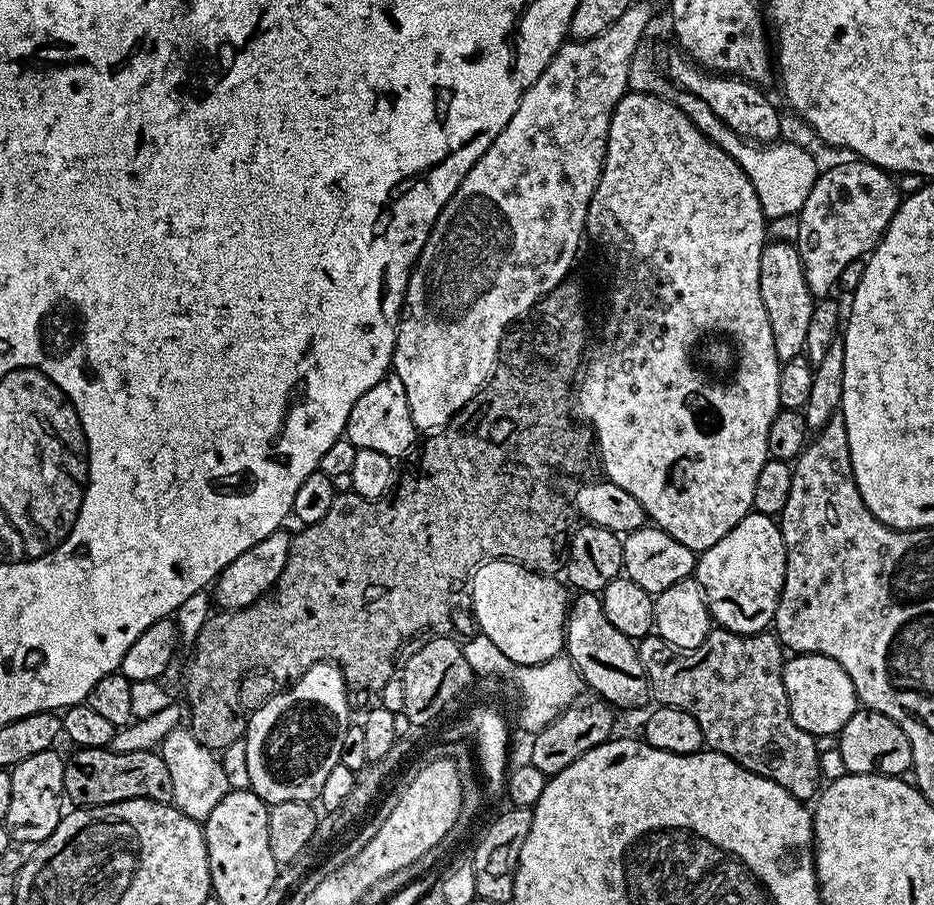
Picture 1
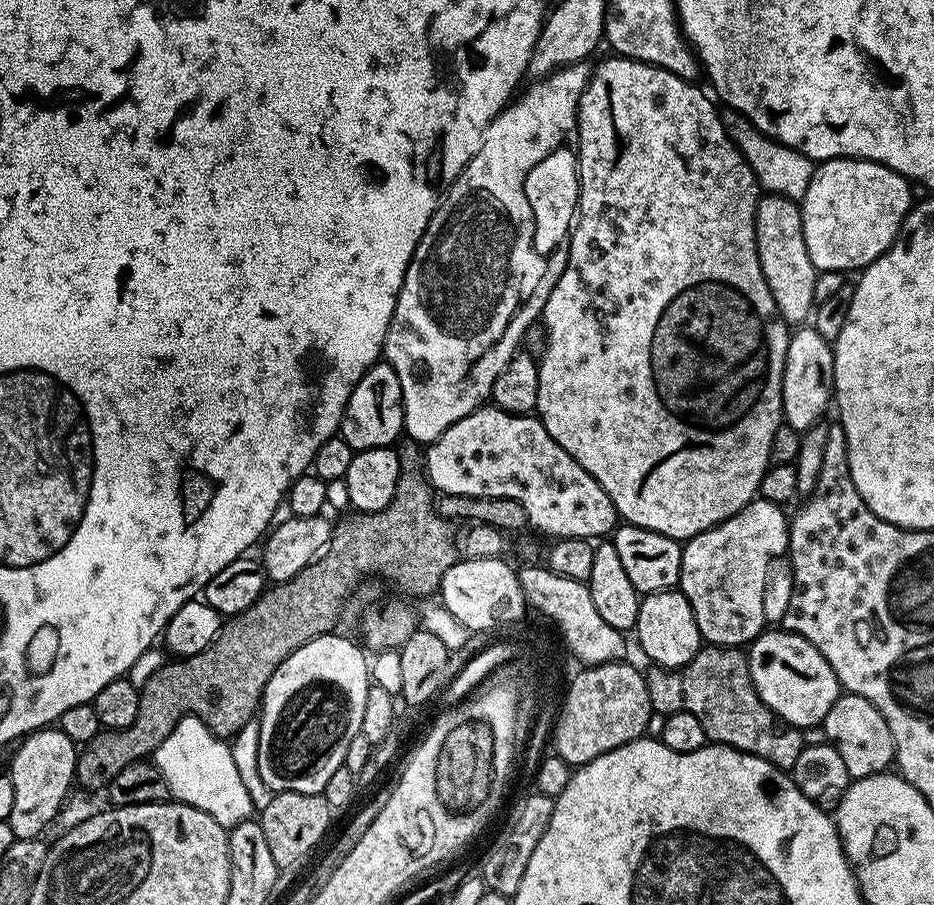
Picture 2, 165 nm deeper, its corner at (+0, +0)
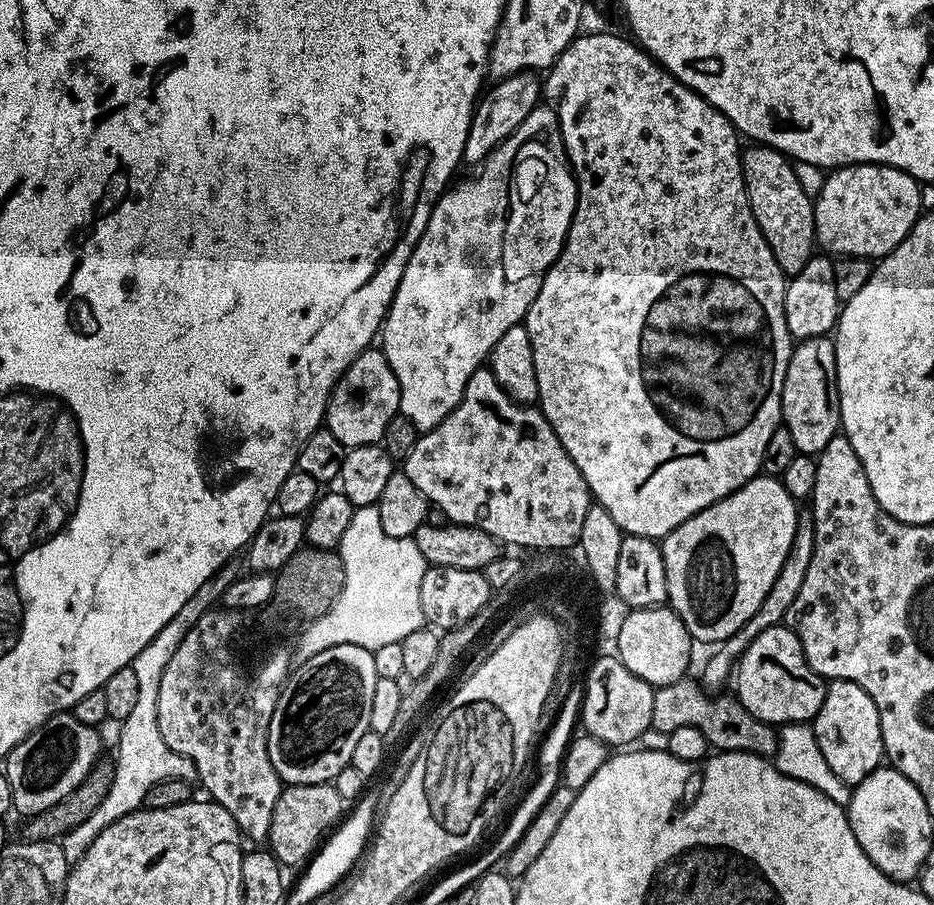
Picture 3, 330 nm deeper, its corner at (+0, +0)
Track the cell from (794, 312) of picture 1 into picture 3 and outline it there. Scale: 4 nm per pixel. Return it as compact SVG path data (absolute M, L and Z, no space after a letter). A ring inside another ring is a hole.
M767 146L752 147L756 148L745 147L740 157L748 205L778 266L784 271L785 277L791 278L797 276L802 266L806 266L808 259L814 255L812 246L817 243L817 239L813 197L808 196L806 190L802 190L802 182L798 182L793 161L783 152Z

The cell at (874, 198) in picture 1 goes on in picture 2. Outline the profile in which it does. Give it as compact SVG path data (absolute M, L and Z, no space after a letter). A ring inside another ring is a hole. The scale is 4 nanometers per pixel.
M840 157L821 161L800 201L803 237L818 272L863 270L888 251L914 204L911 183L872 160Z

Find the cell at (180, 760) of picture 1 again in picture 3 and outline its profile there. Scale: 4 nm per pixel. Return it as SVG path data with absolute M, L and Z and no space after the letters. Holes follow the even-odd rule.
M237 554L229 558L202 586L198 586L198 590L186 600L182 609L178 610L178 614L132 660L130 666L134 670L134 674L137 675L137 704L133 707L129 717L121 721L119 725L118 750L116 756L114 755L114 778L110 784L110 790L107 791L106 798L102 800L94 814L86 818L84 822L79 823L74 831L70 831L67 835L61 837L60 845L70 866L75 864L78 858L86 852L90 842L106 826L130 812L137 811L144 801L146 792L150 790L151 786L154 786L155 782L162 782L170 777L182 778L190 782L197 777L194 764L184 755L170 750L170 746L166 744L165 739L161 736L161 731L158 730L158 691L161 686L163 671L166 670L166 665L170 662L171 655L174 654L179 643L182 642L182 639L194 626L198 618L223 597L230 584L236 581L240 575L243 575L246 569L247 557L245 555Z

